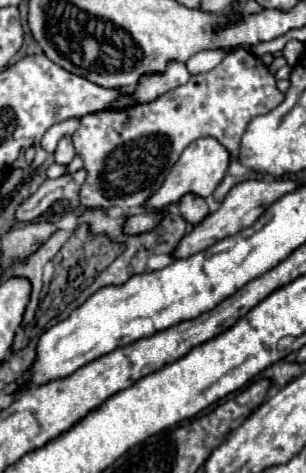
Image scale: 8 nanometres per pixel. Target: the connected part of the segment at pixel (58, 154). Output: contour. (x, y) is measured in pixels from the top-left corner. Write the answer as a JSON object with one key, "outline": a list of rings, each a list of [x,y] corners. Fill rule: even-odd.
{"outline":[[[63,137],[63,139],[59,141],[57,151],[55,151],[55,163],[59,163],[59,165],[69,165],[73,157],[75,157],[75,149],[73,149],[73,143],[71,143],[71,137]]]}

